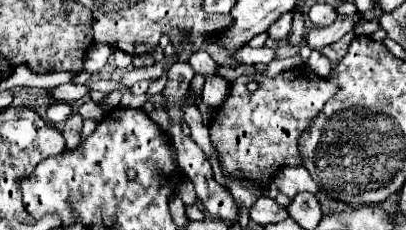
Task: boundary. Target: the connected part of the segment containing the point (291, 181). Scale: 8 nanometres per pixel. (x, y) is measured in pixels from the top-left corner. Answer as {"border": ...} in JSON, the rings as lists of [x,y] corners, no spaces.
{"border":[[[284,167],[278,171],[276,175],[276,185],[278,189],[288,195],[290,199],[294,199],[294,195],[298,195],[298,191],[310,191],[314,195],[318,195],[318,185],[312,181],[312,177],[308,175],[308,171],[304,167]]]}

